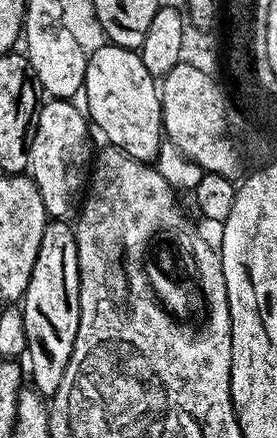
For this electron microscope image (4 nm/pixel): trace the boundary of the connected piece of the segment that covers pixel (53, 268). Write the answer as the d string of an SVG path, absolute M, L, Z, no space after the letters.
M53 219L44 227L42 242L38 246L38 258L24 291L22 309L26 359L32 371L31 387L41 396L50 398L58 386L62 386L62 374L66 374L66 366L74 350L74 338L78 338L78 250L76 233L71 223Z

